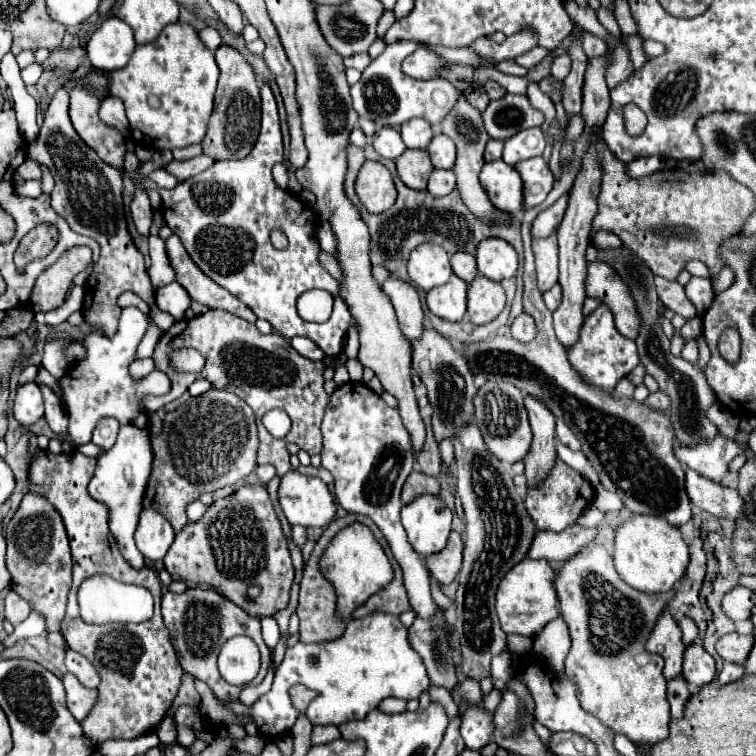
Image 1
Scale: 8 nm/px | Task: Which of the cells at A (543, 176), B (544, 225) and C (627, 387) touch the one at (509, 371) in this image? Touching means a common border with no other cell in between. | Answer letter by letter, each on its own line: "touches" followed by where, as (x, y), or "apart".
A: touches (545, 198)
B: touches (542, 211)
C: touches (621, 397)

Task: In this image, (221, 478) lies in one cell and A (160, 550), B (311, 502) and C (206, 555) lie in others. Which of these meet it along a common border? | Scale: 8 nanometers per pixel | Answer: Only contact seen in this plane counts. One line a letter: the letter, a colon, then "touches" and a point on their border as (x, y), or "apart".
A: touches (163, 516)
B: apart
C: touches (183, 529)

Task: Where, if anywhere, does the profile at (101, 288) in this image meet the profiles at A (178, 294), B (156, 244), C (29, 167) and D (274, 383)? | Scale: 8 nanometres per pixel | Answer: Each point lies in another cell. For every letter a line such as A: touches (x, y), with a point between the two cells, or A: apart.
A: touches (160, 308)
B: touches (150, 279)
C: touches (33, 160)
D: touches (170, 327)

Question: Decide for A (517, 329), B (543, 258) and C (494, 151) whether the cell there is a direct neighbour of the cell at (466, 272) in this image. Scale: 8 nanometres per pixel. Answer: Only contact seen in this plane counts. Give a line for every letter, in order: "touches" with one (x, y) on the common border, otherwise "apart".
A: apart
B: apart
C: apart

